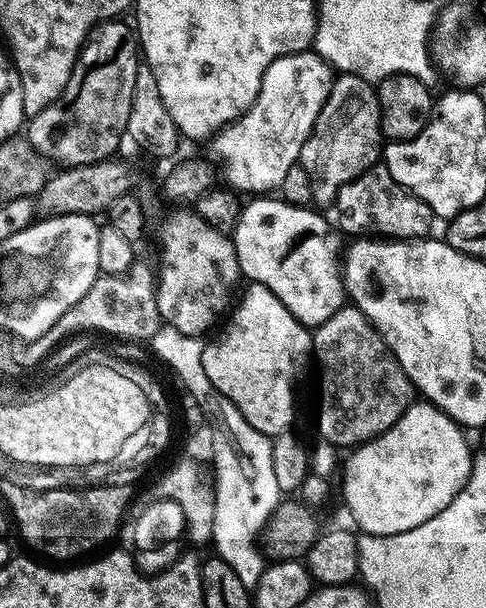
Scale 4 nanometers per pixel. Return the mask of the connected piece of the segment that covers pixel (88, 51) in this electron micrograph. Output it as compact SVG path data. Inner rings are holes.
M123 19L96 25L75 60L65 91L41 115L26 122L28 143L48 162L56 161L59 167L95 164L114 158L119 144L125 141L133 87L141 64L136 30L128 22L127 25Z

